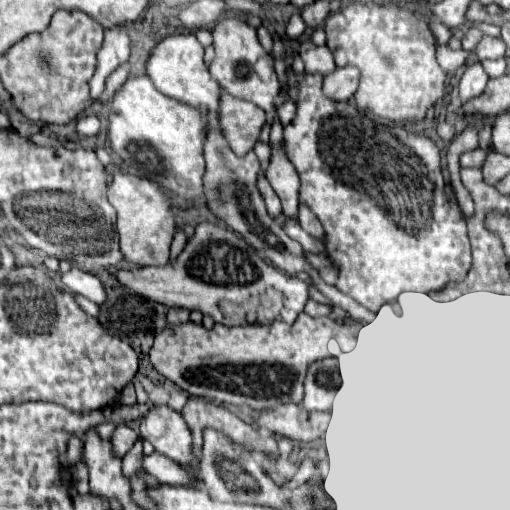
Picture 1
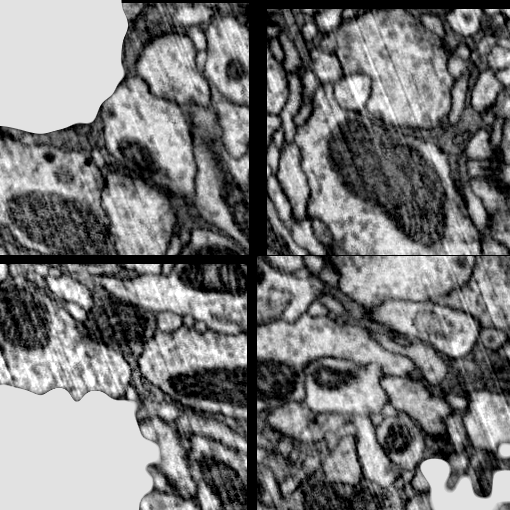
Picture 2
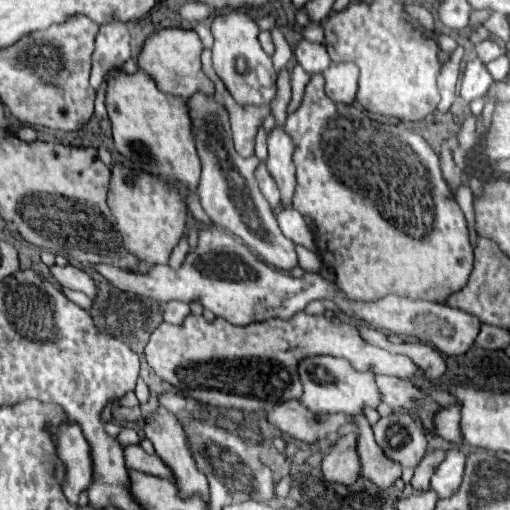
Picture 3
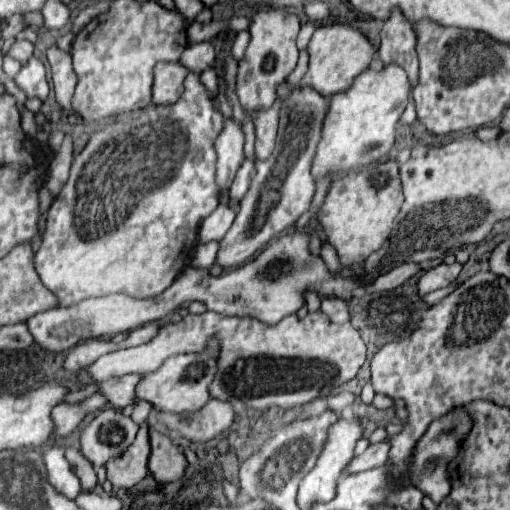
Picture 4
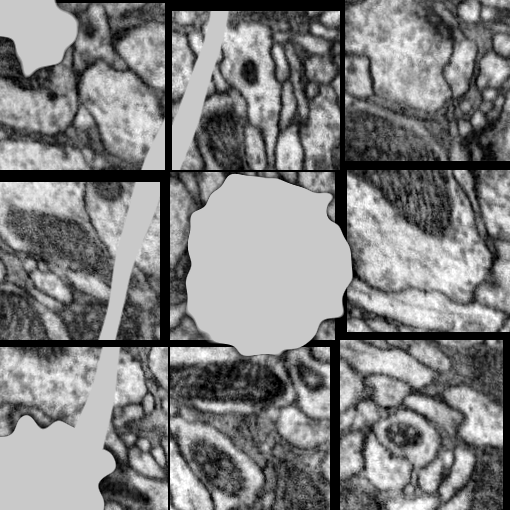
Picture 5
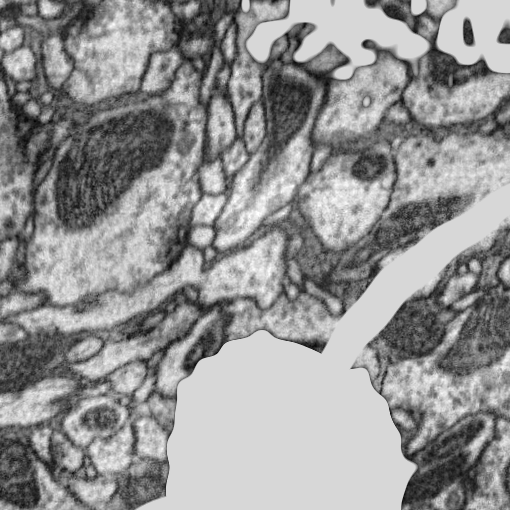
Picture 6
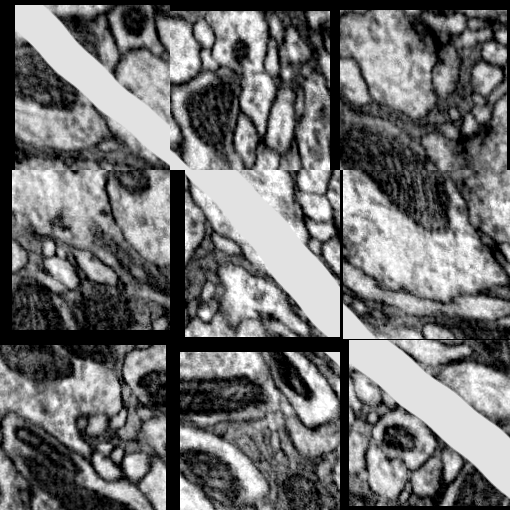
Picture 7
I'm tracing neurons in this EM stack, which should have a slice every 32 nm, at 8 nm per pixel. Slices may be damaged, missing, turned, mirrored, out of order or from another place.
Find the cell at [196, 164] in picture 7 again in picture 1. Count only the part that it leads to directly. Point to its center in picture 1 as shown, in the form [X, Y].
[231, 183]

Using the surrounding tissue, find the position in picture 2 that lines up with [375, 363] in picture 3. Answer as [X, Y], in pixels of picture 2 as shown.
[377, 364]

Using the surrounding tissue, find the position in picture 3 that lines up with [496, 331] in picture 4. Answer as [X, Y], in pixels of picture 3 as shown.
[13, 331]

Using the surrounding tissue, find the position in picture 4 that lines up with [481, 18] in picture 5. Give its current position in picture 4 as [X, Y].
[44, 25]

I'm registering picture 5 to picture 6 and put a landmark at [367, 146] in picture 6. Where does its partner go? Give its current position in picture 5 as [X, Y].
[115, 158]

